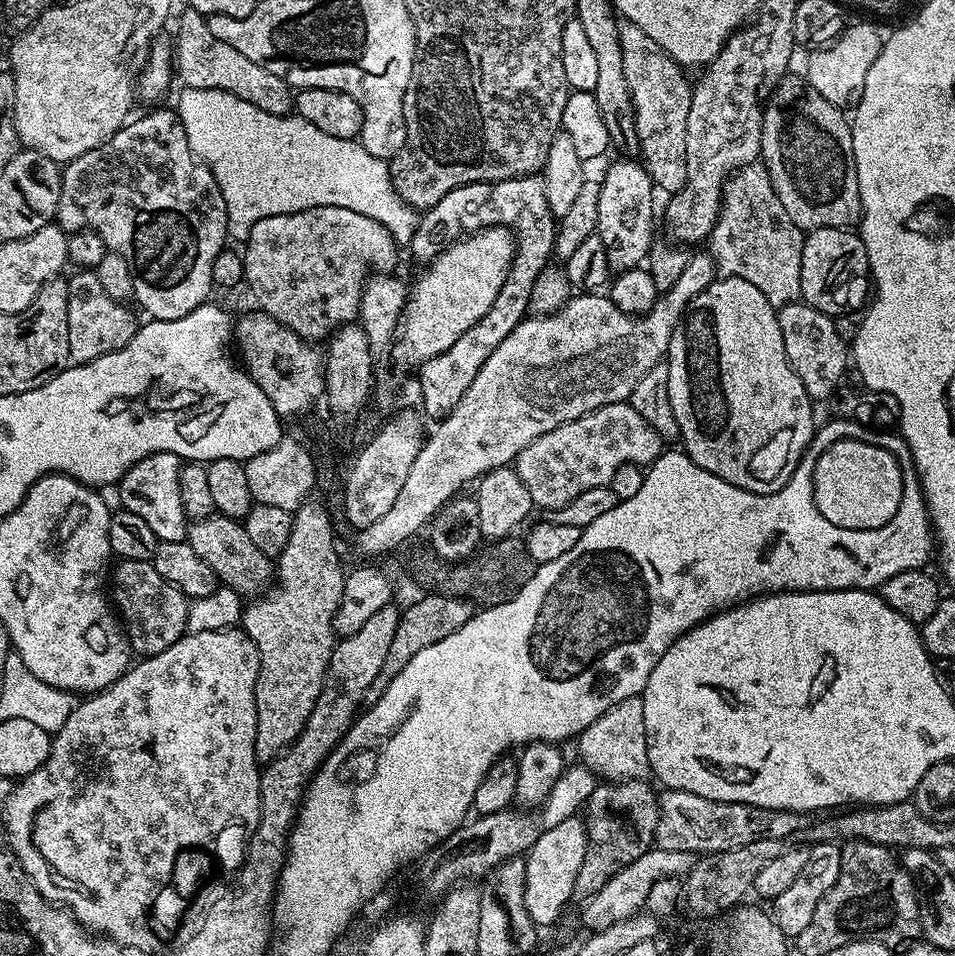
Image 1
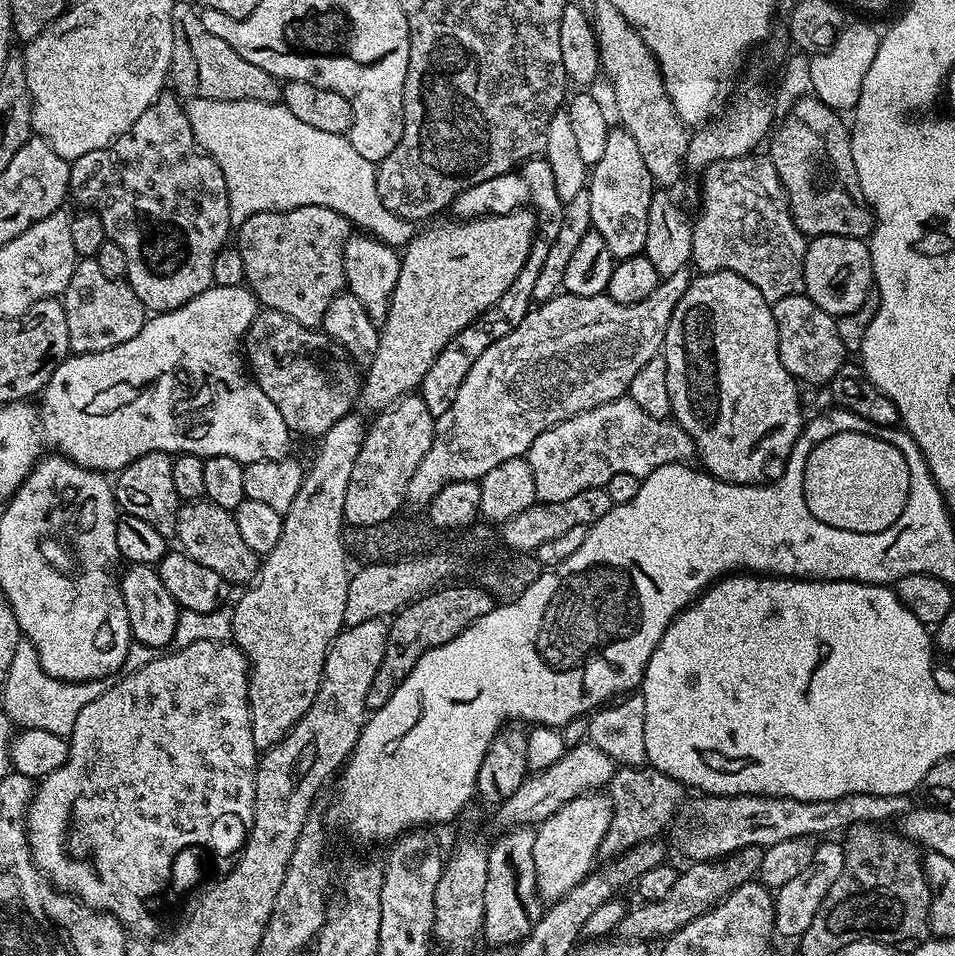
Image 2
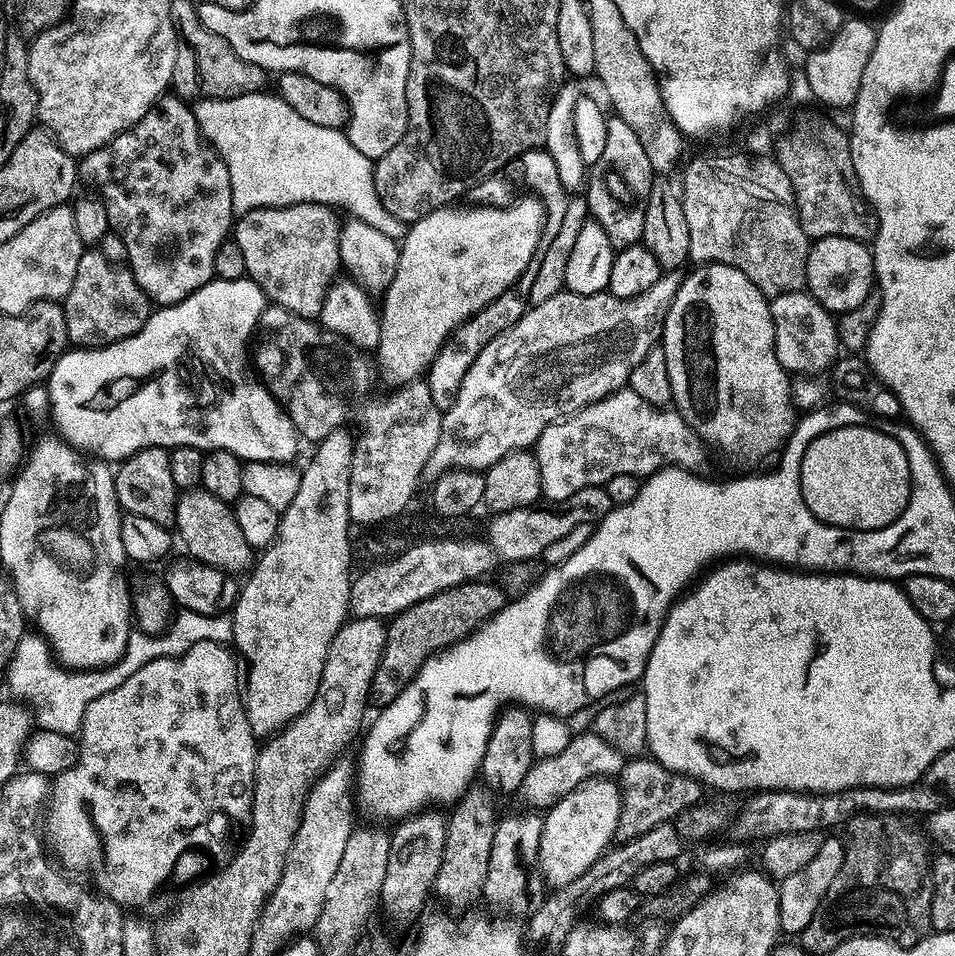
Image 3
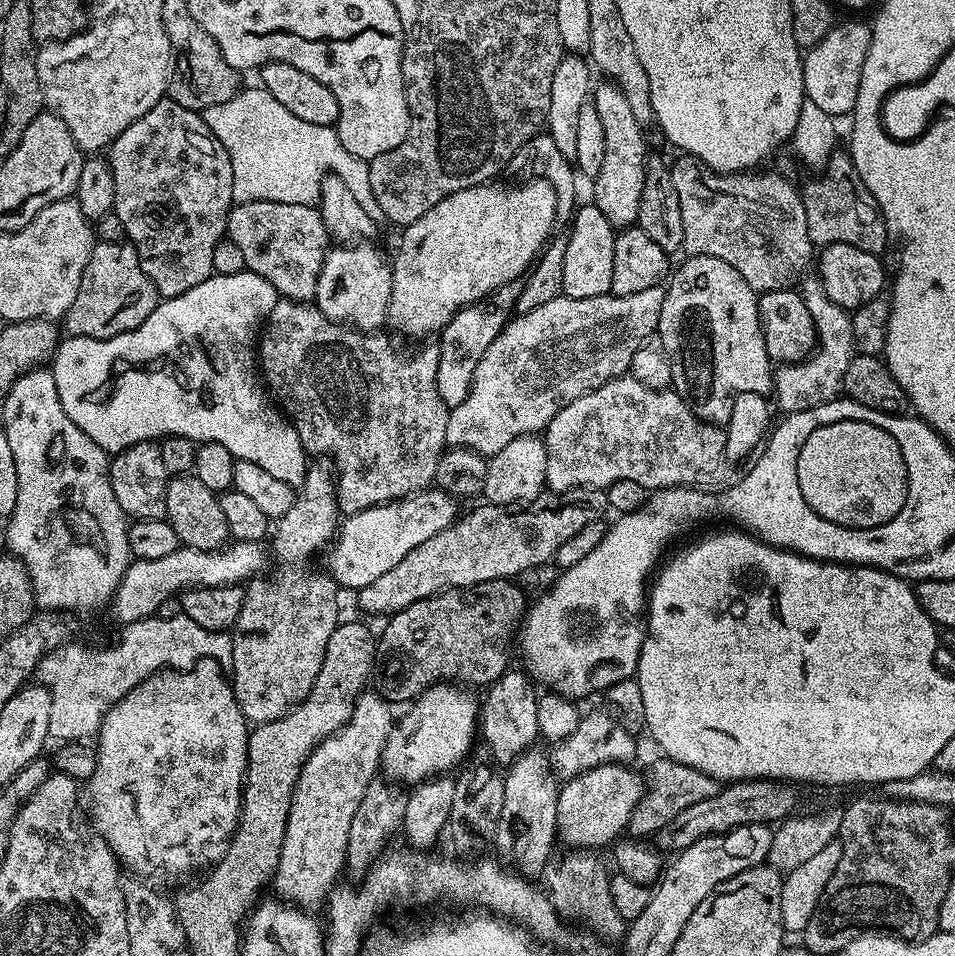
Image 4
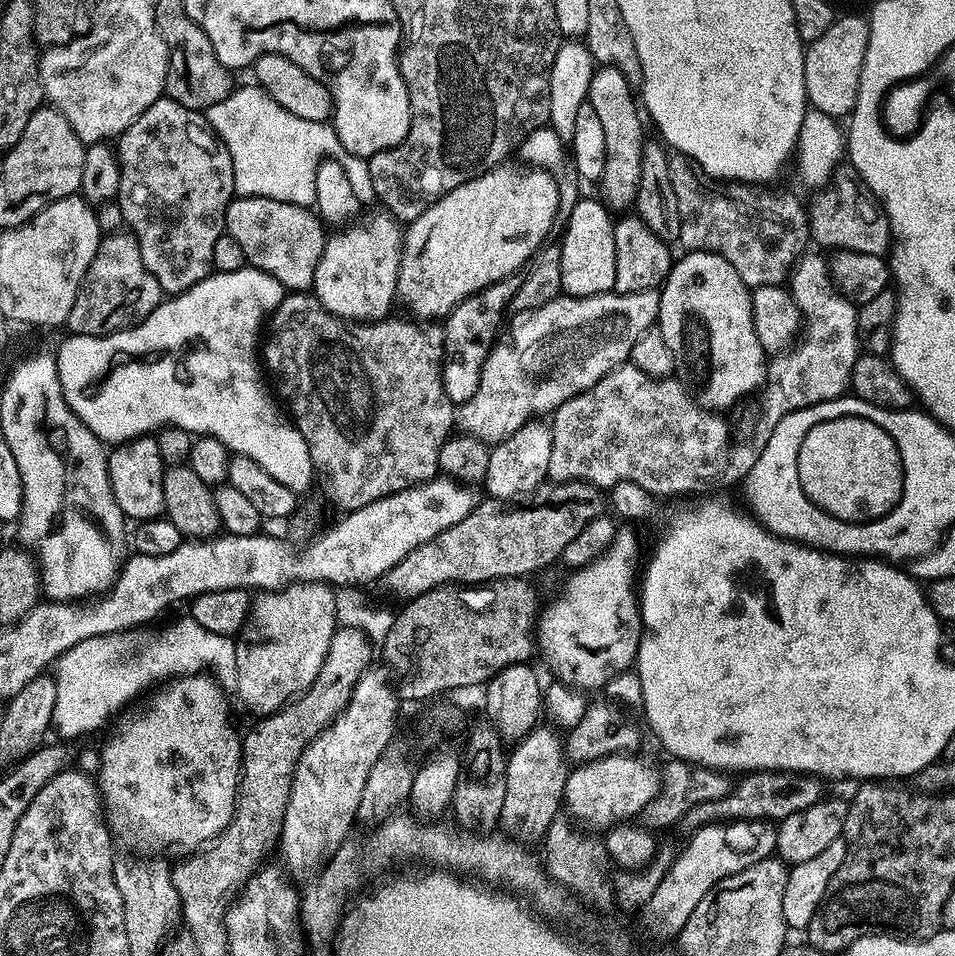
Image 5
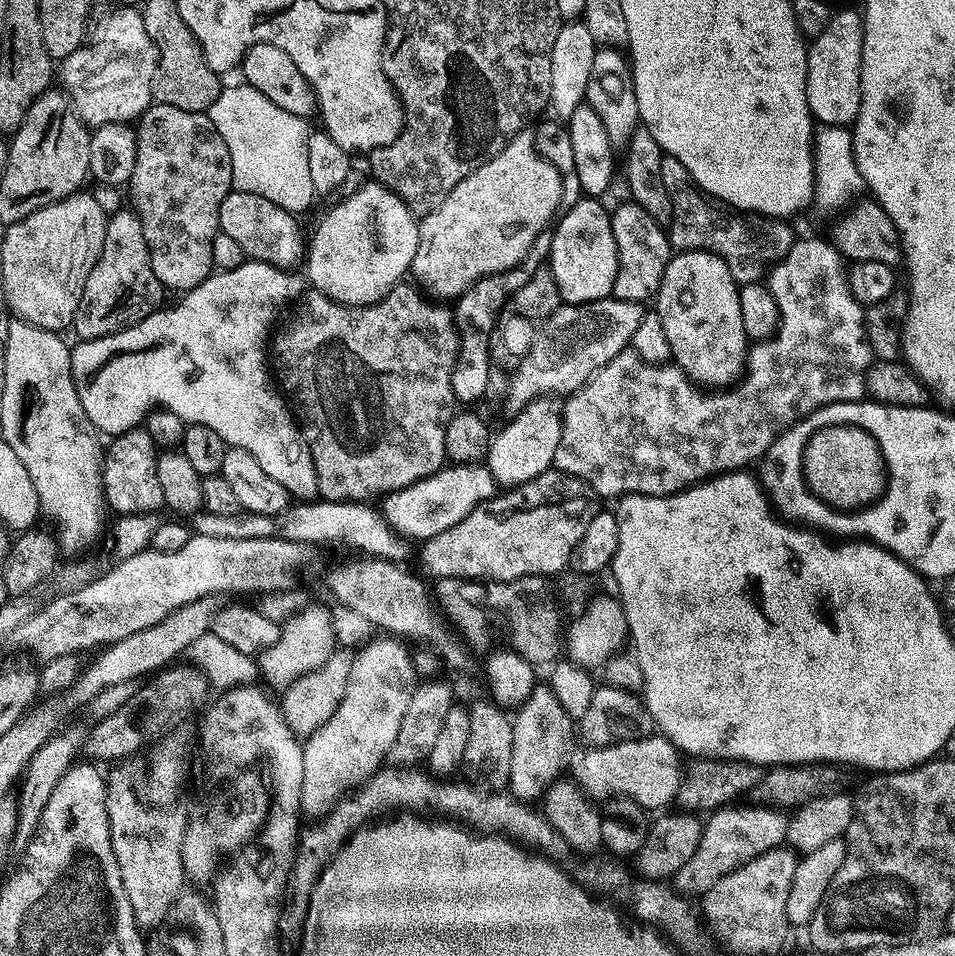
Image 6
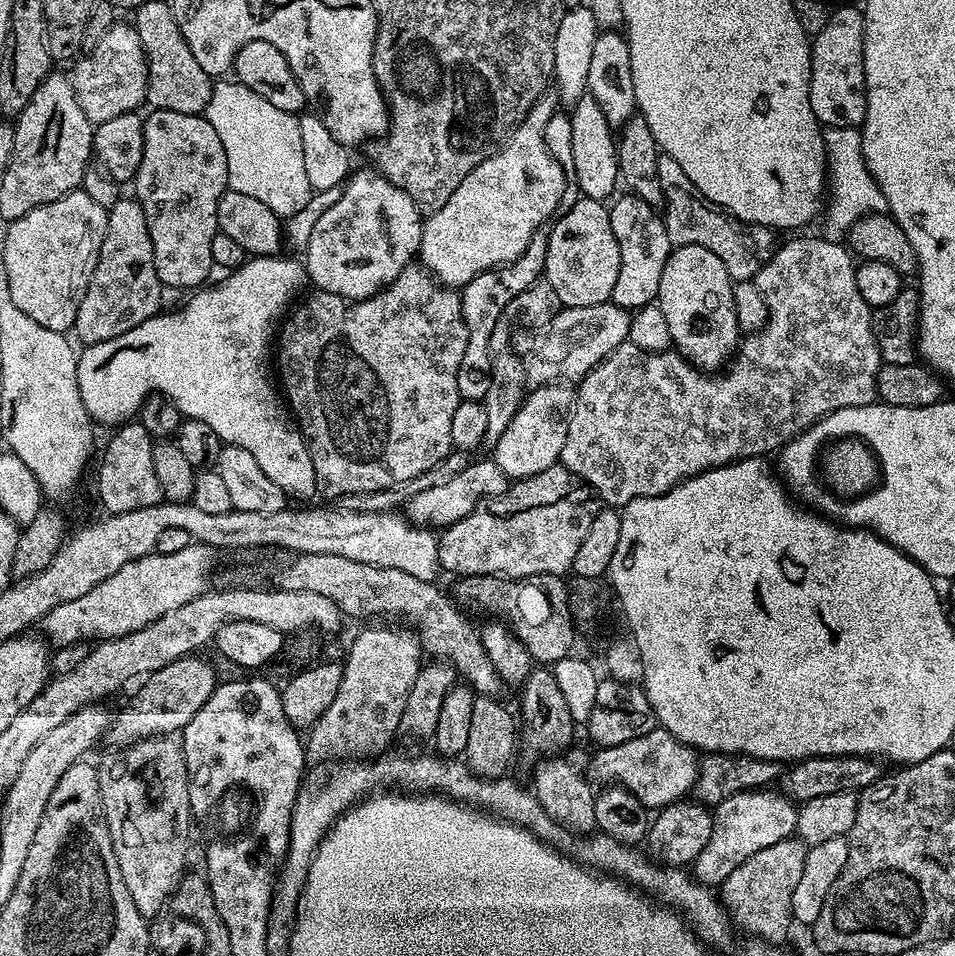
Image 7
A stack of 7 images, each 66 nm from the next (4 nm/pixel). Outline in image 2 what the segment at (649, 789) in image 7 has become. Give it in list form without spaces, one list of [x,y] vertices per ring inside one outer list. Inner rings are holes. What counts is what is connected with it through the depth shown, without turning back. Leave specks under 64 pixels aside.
[[[593,790],[574,798],[574,802],[566,802],[562,810],[550,814],[550,818],[539,824],[534,840],[534,874],[536,894],[541,901],[562,899],[578,886],[578,882],[588,877],[600,856],[600,843],[610,826],[611,817],[611,799],[603,791]]]

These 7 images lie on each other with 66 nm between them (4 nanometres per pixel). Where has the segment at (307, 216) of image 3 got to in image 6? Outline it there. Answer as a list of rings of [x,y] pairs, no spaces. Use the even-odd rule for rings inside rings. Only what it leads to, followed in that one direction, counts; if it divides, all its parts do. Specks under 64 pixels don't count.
[[[230,191],[222,198],[222,206],[218,210],[220,231],[230,234],[242,246],[248,260],[257,260],[275,268],[292,270],[296,263],[306,256],[306,232],[300,229],[300,224],[293,213],[285,208],[279,208],[270,198],[262,198],[249,192]]]

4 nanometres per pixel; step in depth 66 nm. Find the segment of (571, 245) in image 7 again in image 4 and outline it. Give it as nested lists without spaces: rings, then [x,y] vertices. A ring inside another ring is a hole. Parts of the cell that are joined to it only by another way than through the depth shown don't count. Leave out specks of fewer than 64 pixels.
[[[581,203],[577,207],[567,233],[566,262],[562,262],[562,286],[563,295],[570,298],[606,296],[612,291],[616,232],[606,214],[602,214],[595,203],[587,203]]]

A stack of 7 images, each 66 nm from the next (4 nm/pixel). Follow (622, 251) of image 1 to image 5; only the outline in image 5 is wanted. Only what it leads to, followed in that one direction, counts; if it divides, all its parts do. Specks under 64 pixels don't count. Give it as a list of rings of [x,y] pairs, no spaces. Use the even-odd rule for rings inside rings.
[[[614,66],[597,67],[590,78],[590,90],[586,102],[594,106],[594,114],[598,114],[606,142],[606,166],[598,181],[601,192],[599,195],[609,209],[631,209],[636,202],[638,174],[642,164],[642,146],[646,139],[645,121],[642,119],[642,108],[638,103],[633,81],[626,79],[622,70]]]

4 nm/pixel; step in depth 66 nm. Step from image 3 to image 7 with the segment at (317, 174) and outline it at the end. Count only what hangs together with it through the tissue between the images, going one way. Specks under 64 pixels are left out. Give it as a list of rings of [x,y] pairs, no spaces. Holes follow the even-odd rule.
[[[217,83],[213,87],[206,109],[210,126],[218,130],[218,138],[222,138],[226,150],[229,189],[258,198],[276,216],[296,216],[314,196],[302,159],[300,121],[293,113],[270,106],[266,98],[254,94],[245,84],[231,83]]]

